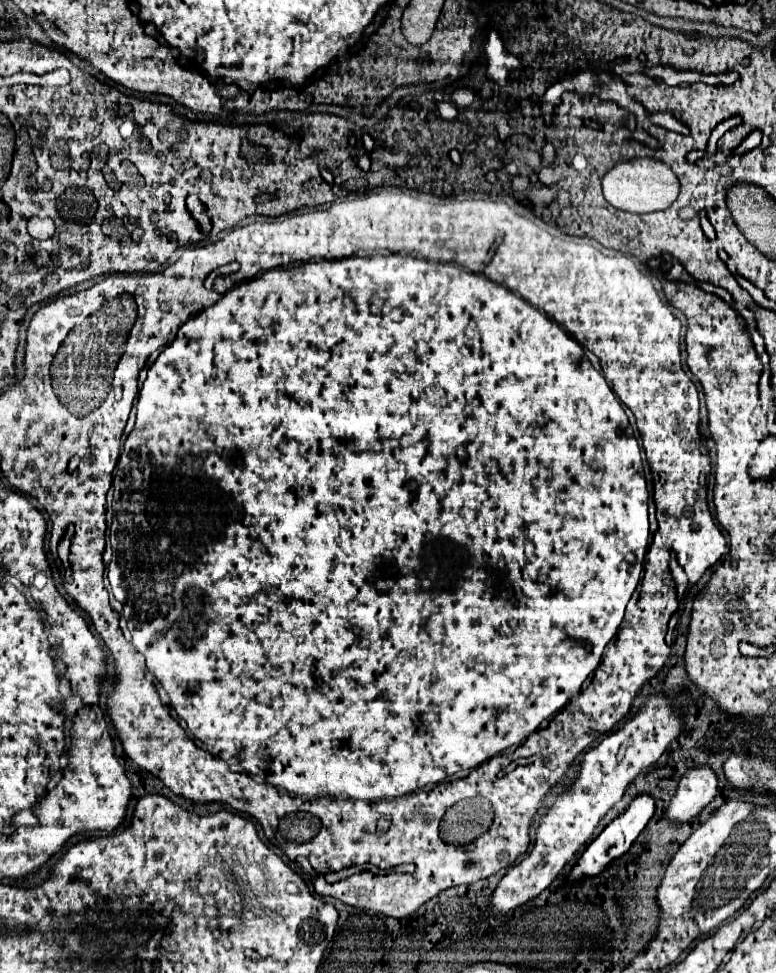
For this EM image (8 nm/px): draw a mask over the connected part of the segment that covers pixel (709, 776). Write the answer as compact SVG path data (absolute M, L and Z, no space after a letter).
M704 764L698 768L690 768L678 786L676 796L668 806L668 816L674 822L688 822L696 818L706 804L714 800L718 794L718 778L712 766Z

